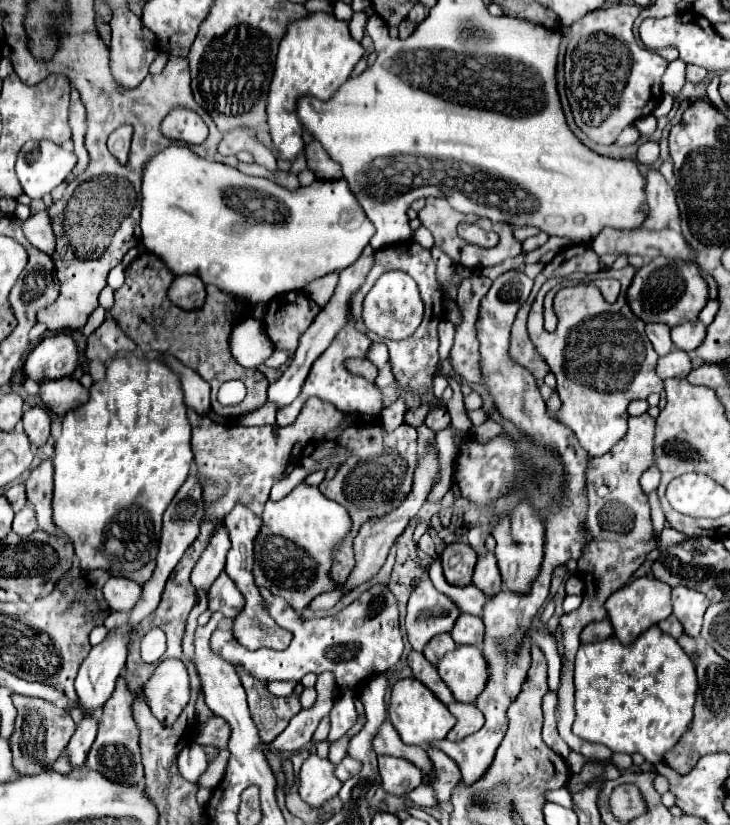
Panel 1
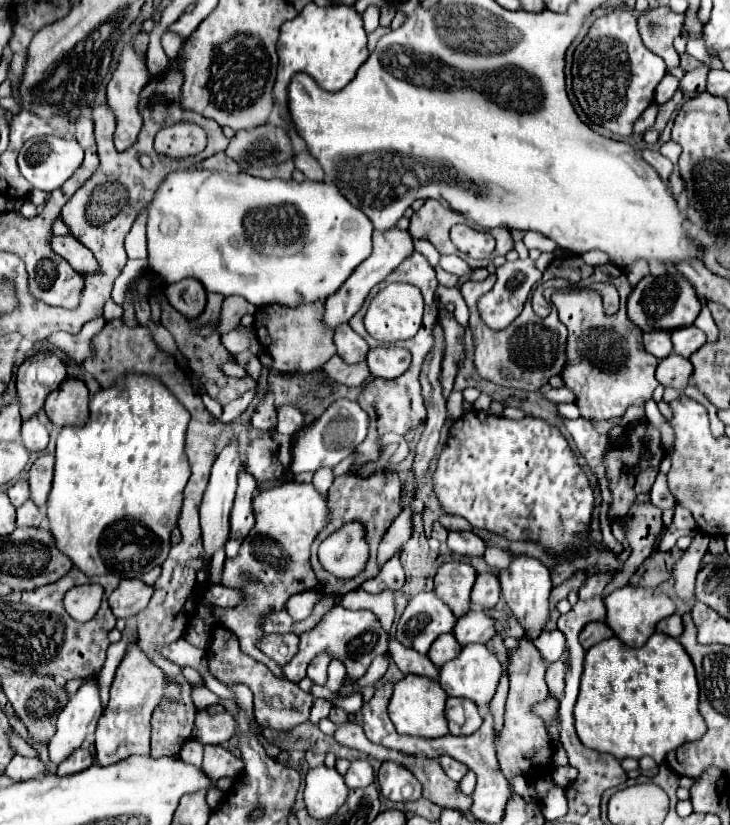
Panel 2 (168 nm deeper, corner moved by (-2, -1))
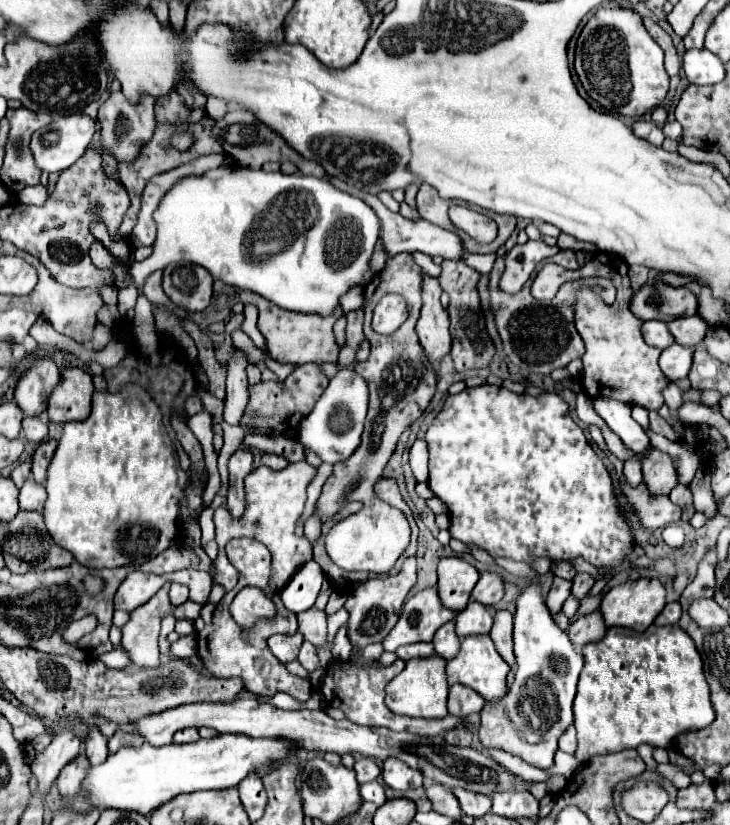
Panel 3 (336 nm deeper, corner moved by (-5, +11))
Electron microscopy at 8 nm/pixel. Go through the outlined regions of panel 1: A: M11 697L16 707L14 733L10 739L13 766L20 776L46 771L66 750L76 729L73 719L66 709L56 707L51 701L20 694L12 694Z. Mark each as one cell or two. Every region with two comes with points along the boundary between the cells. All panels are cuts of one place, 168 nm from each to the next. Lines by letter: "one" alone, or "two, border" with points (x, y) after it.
A: one

